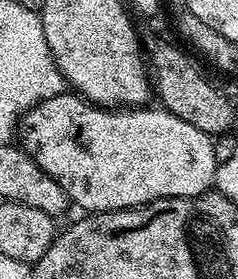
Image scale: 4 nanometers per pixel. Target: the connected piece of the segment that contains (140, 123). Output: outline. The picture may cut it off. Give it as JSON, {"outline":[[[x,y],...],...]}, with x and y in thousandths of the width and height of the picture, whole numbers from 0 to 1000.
{"outline":[[[273,323],[252,344],[227,344],[202,358],[176,358],[147,373],[126,394],[97,405],[71,448],[71,502],[92,534],[130,559],[139,581],[155,588],[239,652],[244,667],[286,703],[294,728],[319,746],[353,746],[353,763],[387,760],[471,760],[513,746],[584,746],[601,731],[622,731],[647,717],[689,717],[714,703],[840,703],[845,692],[874,685],[903,656],[908,581],[895,552],[895,502],[882,484],[853,477],[824,452],[798,448],[794,437],[765,434],[761,423],[706,401],[681,380],[517,380],[496,394],[471,394],[450,380],[420,380],[382,369],[378,358],[353,358],[345,344],[311,326]]]}

